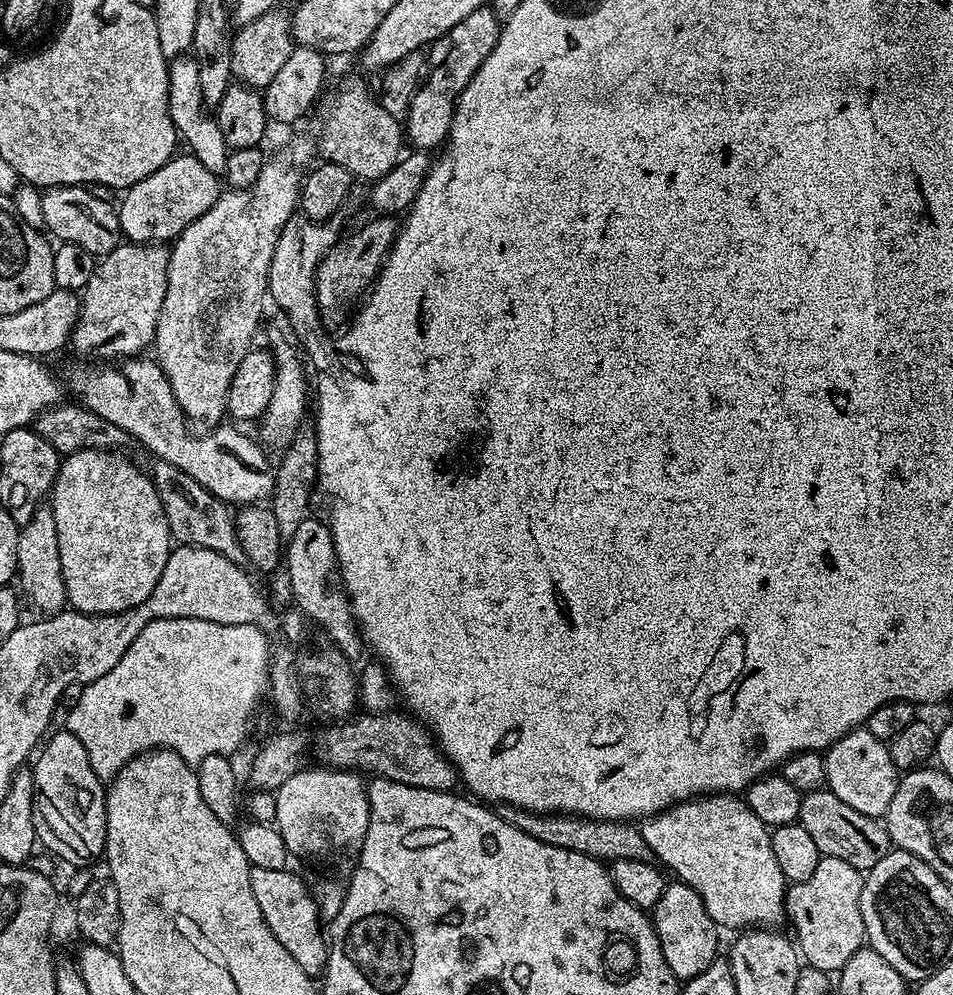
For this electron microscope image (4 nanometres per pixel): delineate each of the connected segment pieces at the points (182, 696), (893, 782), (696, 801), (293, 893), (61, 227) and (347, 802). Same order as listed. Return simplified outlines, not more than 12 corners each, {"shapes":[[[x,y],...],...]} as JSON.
{"shapes":[[[155,620],[67,731],[111,782],[231,757],[269,687],[252,624]],[[861,726],[824,752],[827,791],[883,817],[901,777]],[[736,794],[639,825],[721,929],[776,926],[772,833]],[[252,867],[266,926],[313,978],[329,941],[313,889],[287,867]],[[84,186],[42,195],[44,228],[97,258],[122,243],[120,214]],[[305,767],[276,790],[293,857],[359,853],[370,822],[359,771]]]}

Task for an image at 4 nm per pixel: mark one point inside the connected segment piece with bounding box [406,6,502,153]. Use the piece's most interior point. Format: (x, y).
(451, 61)

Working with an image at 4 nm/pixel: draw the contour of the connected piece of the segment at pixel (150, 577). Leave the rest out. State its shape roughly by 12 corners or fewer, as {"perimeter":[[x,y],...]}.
{"perimeter":[[69,452],[52,484],[68,604],[146,602],[174,547],[151,475]]}

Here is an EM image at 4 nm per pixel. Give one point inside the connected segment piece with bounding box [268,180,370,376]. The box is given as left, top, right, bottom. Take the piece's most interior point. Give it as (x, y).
(303, 243)

